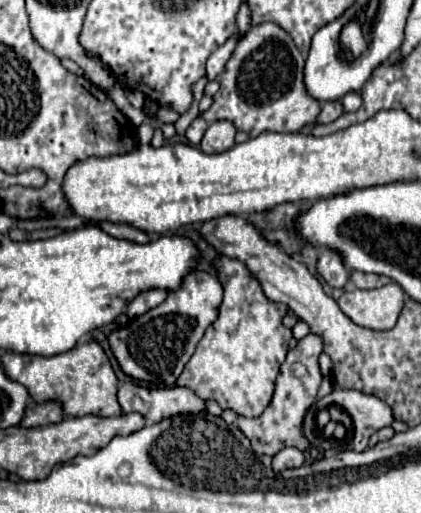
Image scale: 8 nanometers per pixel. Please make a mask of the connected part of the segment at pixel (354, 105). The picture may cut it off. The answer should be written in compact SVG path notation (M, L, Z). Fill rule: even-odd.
M350 91L344 99L342 99L342 105L346 111L358 111L360 105L362 105L362 97L360 97L360 91Z

